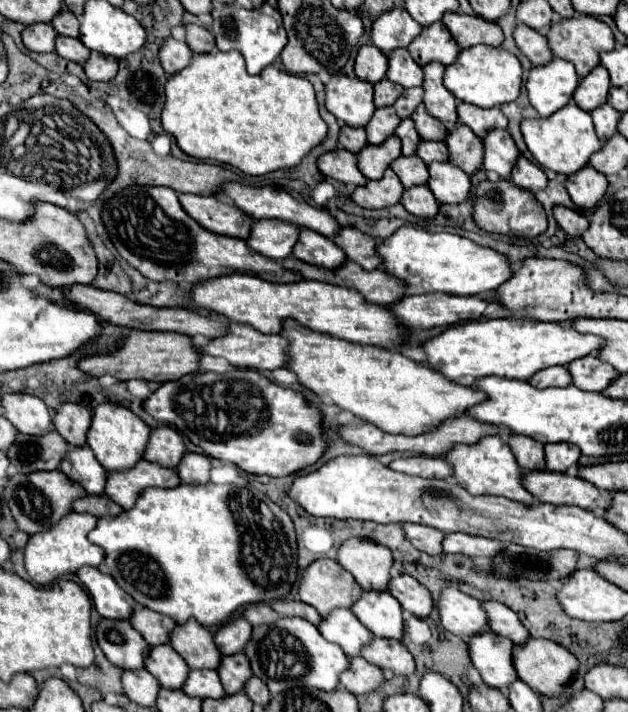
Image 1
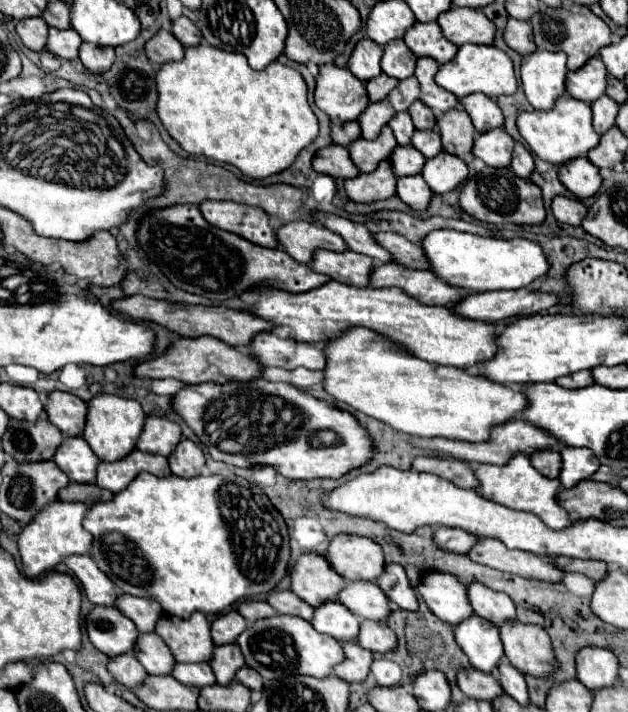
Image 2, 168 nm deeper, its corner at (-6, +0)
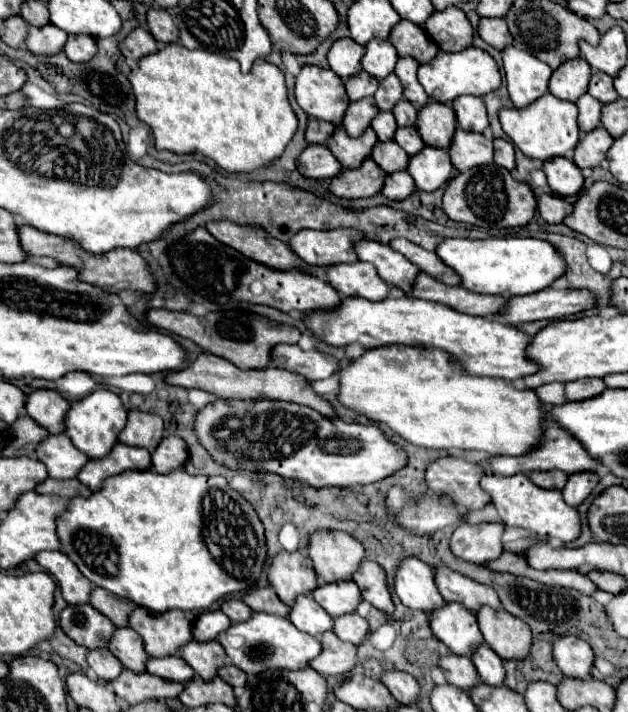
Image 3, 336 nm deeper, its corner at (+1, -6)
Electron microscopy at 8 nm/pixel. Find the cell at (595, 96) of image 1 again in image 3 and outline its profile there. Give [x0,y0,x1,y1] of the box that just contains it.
[548,56,592,102]

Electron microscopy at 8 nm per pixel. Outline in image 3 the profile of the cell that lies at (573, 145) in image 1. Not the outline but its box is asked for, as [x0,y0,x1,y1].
[498,94,580,160]

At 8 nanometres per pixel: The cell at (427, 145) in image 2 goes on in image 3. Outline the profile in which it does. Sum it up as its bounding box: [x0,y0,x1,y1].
[394,128,424,156]

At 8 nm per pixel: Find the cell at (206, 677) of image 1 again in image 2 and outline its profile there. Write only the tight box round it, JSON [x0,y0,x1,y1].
[171,664,215,688]

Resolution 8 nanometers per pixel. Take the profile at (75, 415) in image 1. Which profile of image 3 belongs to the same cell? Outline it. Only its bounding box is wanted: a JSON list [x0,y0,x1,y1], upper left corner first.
[26,390,70,434]

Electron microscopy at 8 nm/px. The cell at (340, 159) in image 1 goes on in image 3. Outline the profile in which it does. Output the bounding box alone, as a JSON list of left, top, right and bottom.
[296,144,342,180]

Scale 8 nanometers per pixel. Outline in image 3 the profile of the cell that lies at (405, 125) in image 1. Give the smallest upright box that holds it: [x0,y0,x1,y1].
[370,112,398,142]

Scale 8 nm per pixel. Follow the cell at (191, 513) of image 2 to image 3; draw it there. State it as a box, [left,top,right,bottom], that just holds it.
[56,470,268,612]

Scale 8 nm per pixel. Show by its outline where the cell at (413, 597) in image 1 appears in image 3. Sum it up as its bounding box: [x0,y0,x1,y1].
[352,558,392,614]

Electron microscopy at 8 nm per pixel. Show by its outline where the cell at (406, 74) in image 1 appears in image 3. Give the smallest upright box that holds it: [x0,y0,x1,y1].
[362,40,398,80]

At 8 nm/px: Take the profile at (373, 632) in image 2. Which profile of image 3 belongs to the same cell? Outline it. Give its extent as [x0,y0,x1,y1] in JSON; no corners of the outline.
[334,614,368,644]

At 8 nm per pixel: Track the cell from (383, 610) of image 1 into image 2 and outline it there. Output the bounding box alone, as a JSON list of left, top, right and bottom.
[339,582,391,622]

